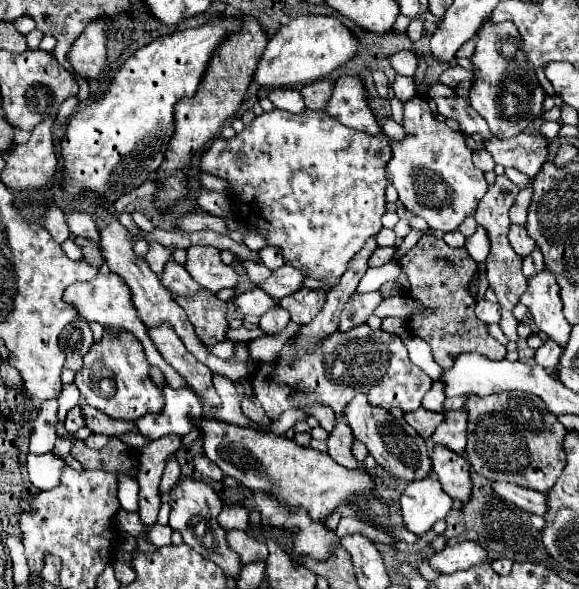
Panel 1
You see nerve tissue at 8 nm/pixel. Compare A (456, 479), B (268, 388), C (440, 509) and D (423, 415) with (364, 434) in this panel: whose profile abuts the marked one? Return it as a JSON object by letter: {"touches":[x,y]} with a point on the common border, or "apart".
{"A":{"touches":[430,458]},"B":{"touches":[367,401]},"C":{"touches":[419,479]},"D":{"touches":[414,429]}}

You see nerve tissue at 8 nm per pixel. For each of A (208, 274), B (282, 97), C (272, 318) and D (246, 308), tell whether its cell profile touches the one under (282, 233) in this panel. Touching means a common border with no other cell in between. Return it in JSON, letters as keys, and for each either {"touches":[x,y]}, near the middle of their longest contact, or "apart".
{"A":"apart","B":{"touches":[289,111]},"C":"apart","D":"apart"}

